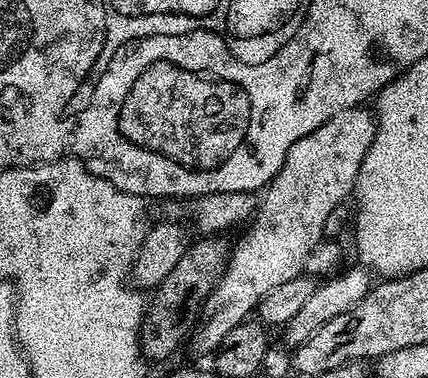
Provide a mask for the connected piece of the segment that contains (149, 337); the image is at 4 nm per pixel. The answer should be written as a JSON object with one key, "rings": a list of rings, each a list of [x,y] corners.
{"rings":[[[225,235],[206,237],[209,237],[206,241],[197,241],[194,245],[192,242],[186,248],[183,259],[179,259],[171,275],[161,281],[148,302],[147,316],[141,323],[141,348],[150,362],[167,360],[187,341],[198,324],[210,295],[225,276],[225,268],[229,265],[231,241],[228,241],[228,236]]]}

